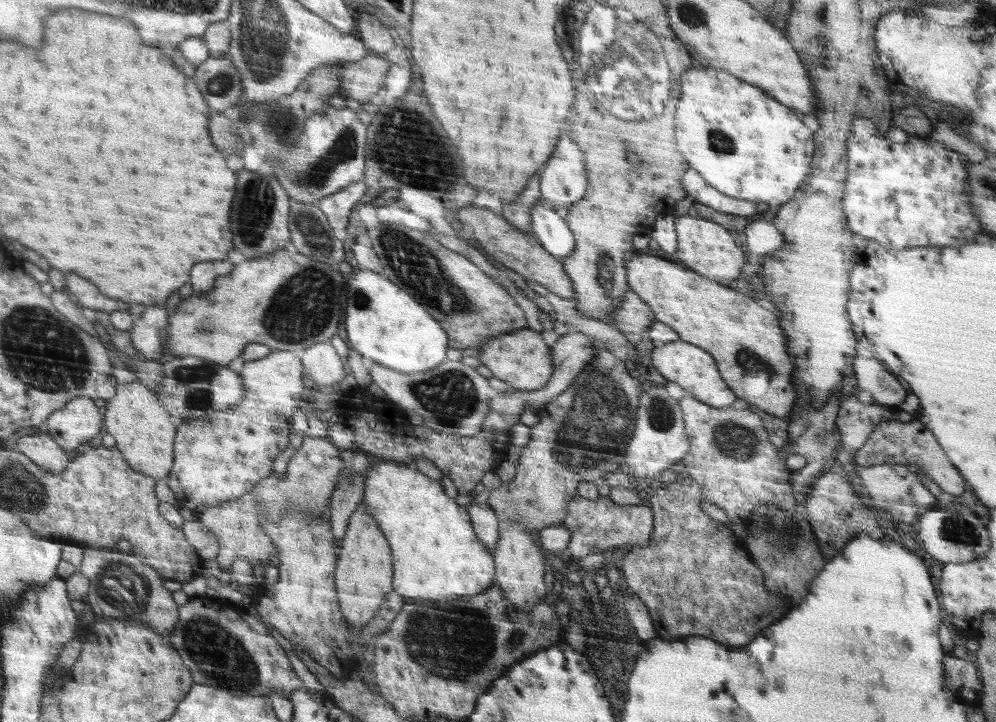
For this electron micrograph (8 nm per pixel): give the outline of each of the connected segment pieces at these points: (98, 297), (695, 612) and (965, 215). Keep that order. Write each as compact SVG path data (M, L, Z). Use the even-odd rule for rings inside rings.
M70 274L68 276L68 286L70 292L82 307L94 309L97 312L129 312L130 308L134 305L132 303L122 302L122 300L108 298L106 294L100 292L100 288L94 282L90 282L90 280L86 280L86 278L78 276L78 274Z
M682 476L653 492L653 531L646 546L633 547L622 560L624 582L648 606L653 629L661 640L688 640L692 636L708 636L732 648L750 644L762 628L782 620L788 614L787 596L768 594L760 582L760 568L750 558L745 542L732 534L724 523L708 518L700 510L700 485Z
M856 117L852 120L852 136L848 136L848 178L846 178L846 188L844 188L844 212L848 212L848 226L852 228L852 235L857 234L868 241L874 241L882 244L886 248L894 250L902 250L916 246L949 246L950 248L958 248L962 244L970 244L974 242L974 238L980 233L980 220L975 215L975 209L968 200L968 162L966 157L952 151L945 145L936 144L930 138L922 138L920 135L909 135L909 140L904 144L890 144L886 140L886 136L882 138L875 124L870 119L864 117Z

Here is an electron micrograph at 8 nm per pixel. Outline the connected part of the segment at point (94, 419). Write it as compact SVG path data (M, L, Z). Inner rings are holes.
M88 397L72 400L47 420L48 432L73 454L76 454L76 449L81 445L96 440L100 432L104 433L104 424L106 418L102 416L102 410Z

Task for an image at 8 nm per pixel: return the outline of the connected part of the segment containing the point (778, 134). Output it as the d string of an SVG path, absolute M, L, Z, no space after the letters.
M696 63L688 72L683 73L681 84L682 100L678 108L680 114L676 115L676 120L680 120L678 146L689 168L696 170L712 188L728 196L752 200L756 204L772 204L770 200L788 202L810 172L810 164L814 162L812 154L815 154L817 147L812 140L814 132L808 130L783 102L725 70Z

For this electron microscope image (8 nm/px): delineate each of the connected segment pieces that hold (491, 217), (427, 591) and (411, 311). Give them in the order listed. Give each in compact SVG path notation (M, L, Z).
M470 207L458 208L455 212L458 222L464 225L464 228L472 228L474 231L473 240L477 241L477 245L484 248L487 257L514 272L518 272L525 277L529 283L534 284L542 291L549 291L565 298L575 298L576 289L574 289L574 281L566 271L562 259L552 256L543 247L539 238L536 238L533 232L526 233L524 230L516 229L506 217L498 213L494 213L487 208Z
M381 460L369 466L365 476L363 507L378 520L379 528L388 532L392 548L396 548L396 592L408 598L458 599L466 595L480 595L494 586L494 554L472 530L471 516L466 518L464 508L460 508L454 498L448 498L442 490L442 482L434 482L420 474L417 468L400 465L393 461Z
M354 268L352 277L348 280L348 311L346 319L346 334L350 346L356 349L365 359L378 363L398 372L406 374L426 372L435 369L446 358L448 337L446 331L418 304L412 296L396 288L388 278L368 269Z

